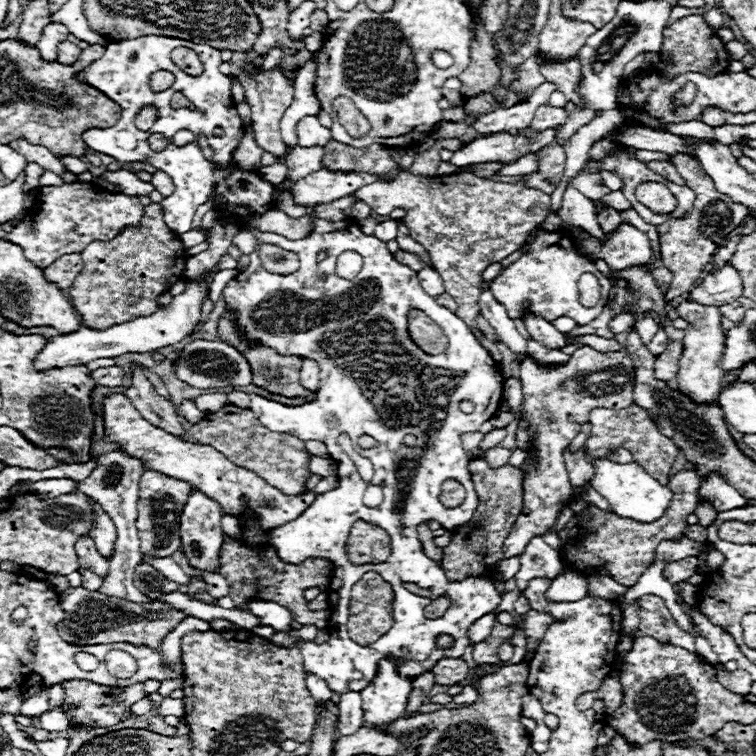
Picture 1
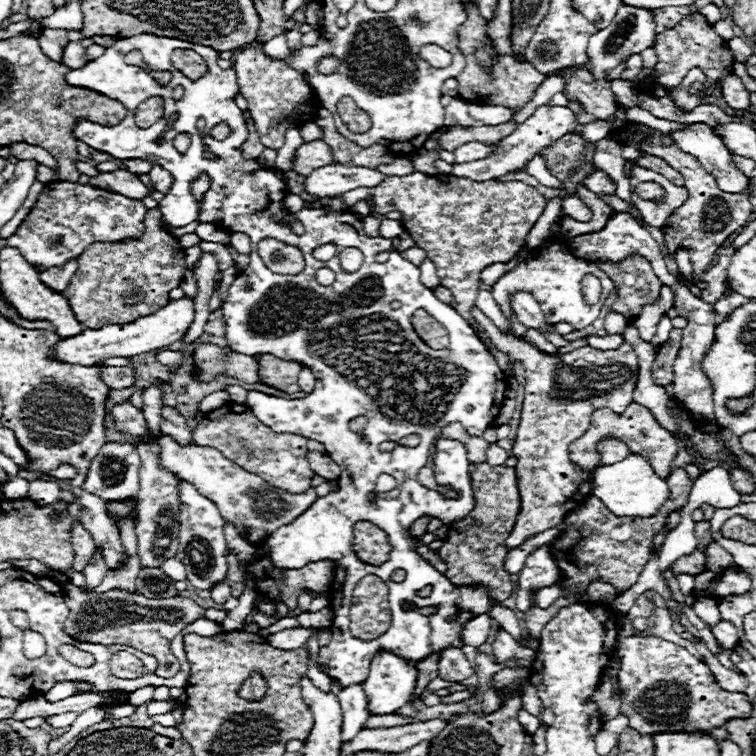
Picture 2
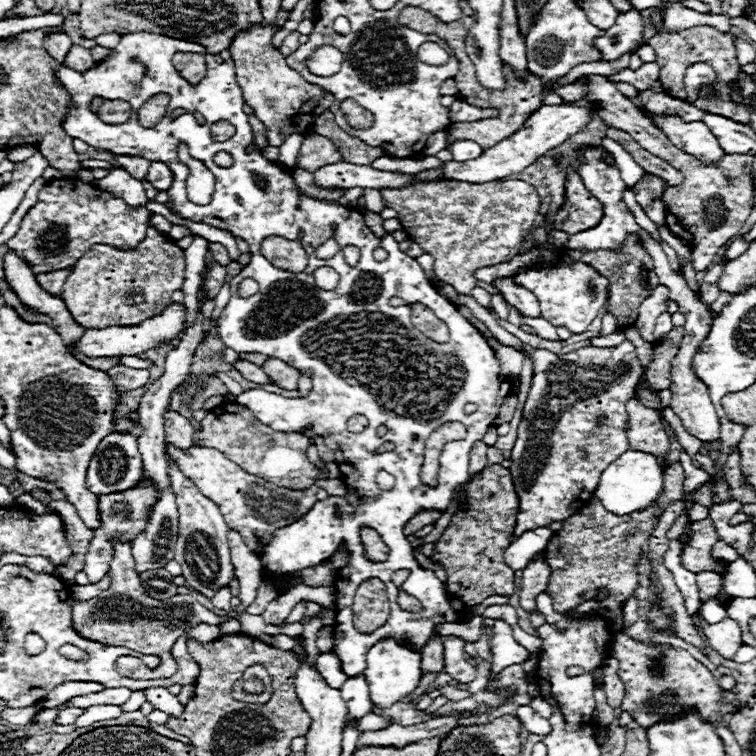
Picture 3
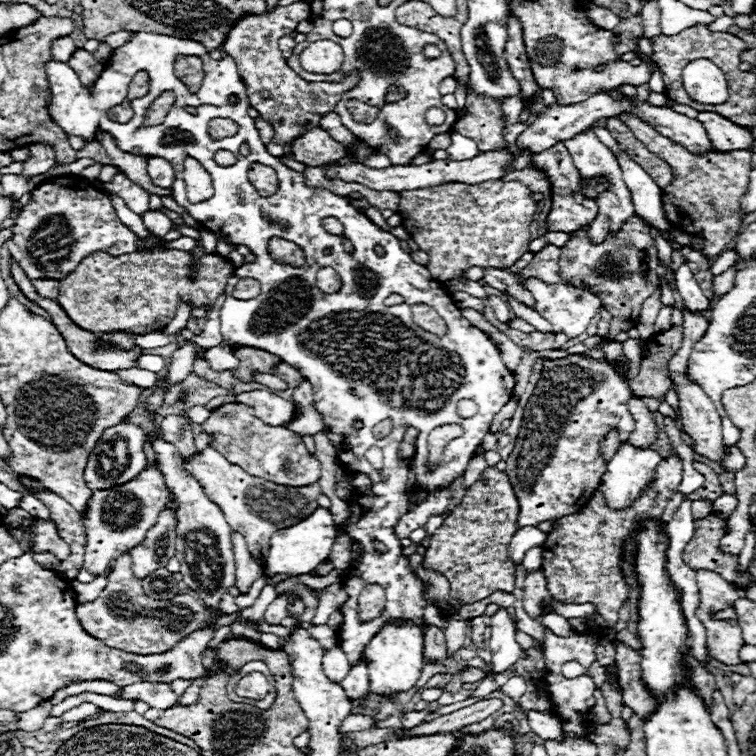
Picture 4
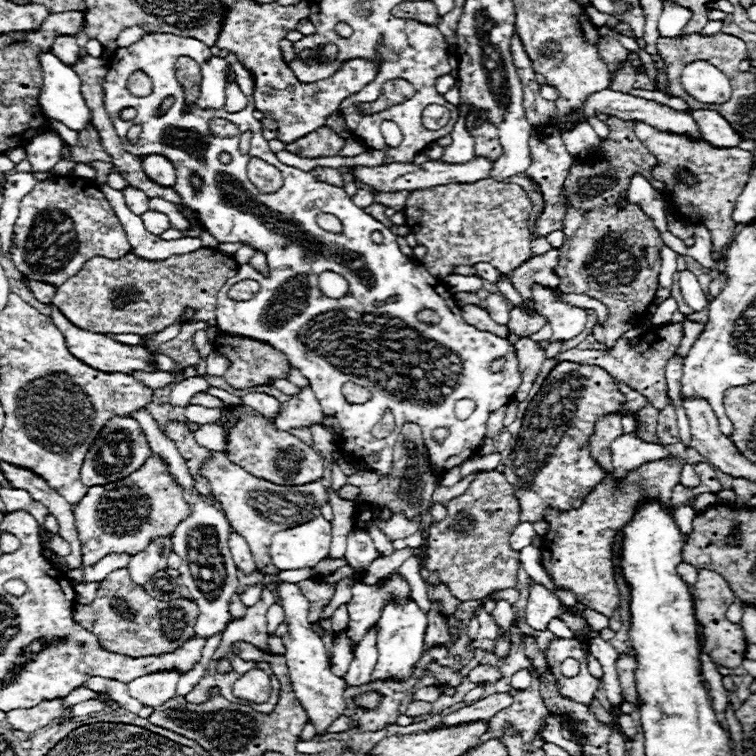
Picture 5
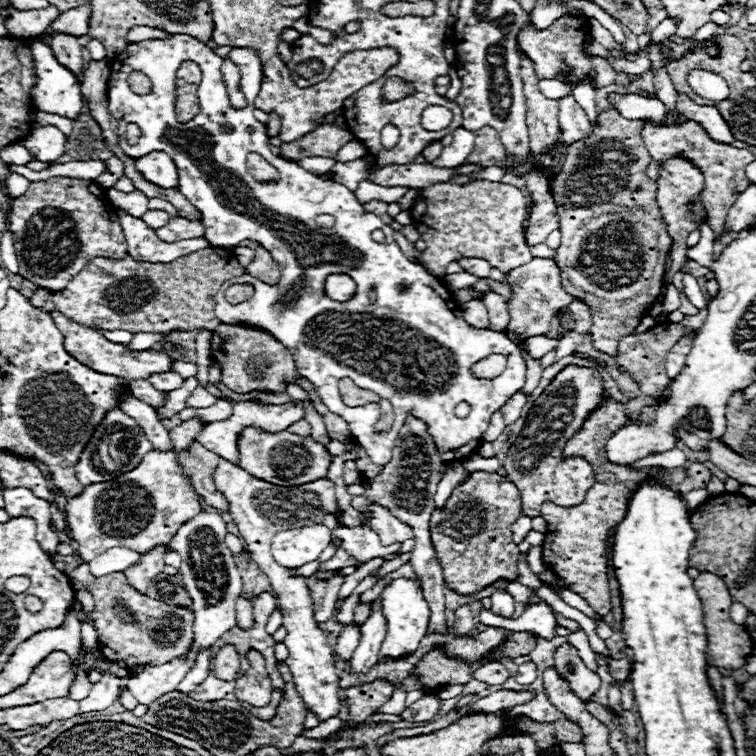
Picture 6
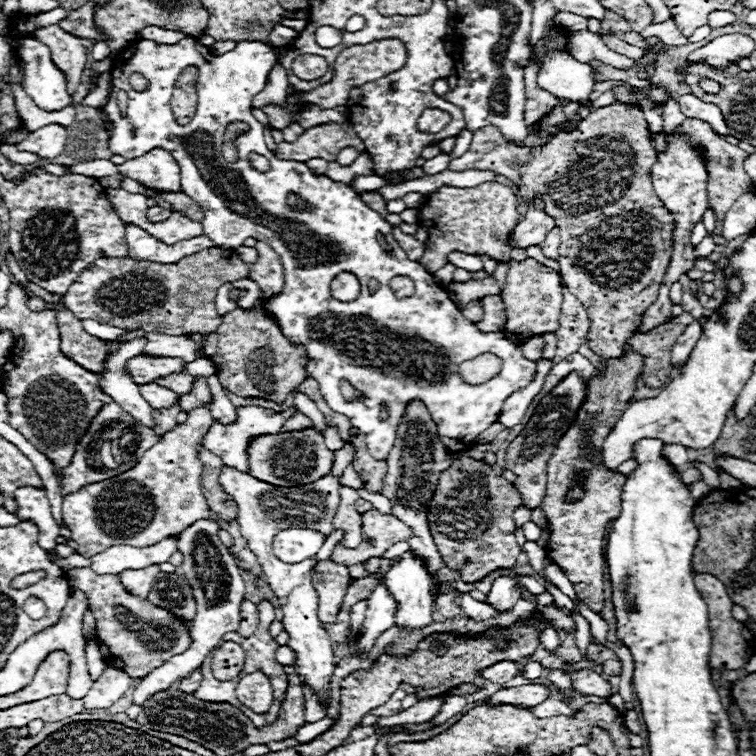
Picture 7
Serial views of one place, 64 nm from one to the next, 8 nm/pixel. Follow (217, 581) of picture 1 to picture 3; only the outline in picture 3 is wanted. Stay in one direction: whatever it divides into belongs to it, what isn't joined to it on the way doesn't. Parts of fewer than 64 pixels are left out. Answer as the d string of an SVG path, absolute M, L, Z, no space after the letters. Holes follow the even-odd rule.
M222 588L222 592L218 592L218 596L212 600L212 604L216 606L216 608L220 608L220 610L226 610L226 612L230 612L230 600L232 600L232 594L230 594L230 590L228 588Z

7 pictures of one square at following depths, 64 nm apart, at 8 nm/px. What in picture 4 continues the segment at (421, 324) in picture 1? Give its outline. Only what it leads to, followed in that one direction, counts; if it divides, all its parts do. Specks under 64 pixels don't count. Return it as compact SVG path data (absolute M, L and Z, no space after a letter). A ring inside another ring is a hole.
M416 304L416 306L412 308L412 314L414 314L414 322L416 322L418 326L426 328L428 332L434 332L434 334L440 334L440 336L442 336L442 332L446 332L446 330L444 330L446 324L444 324L444 320L436 314L434 308L430 308L430 306L426 306L426 304Z

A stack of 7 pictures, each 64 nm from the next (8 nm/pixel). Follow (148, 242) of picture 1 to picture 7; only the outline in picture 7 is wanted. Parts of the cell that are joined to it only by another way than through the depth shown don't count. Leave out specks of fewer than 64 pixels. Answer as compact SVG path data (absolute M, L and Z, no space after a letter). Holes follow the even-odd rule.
M208 248L186 256L176 264L138 262L132 258L102 258L90 264L64 294L66 308L80 320L92 318L114 328L146 328L146 332L186 332L208 336L222 324L216 312L216 292L222 284L250 276L250 264L242 262L236 250Z

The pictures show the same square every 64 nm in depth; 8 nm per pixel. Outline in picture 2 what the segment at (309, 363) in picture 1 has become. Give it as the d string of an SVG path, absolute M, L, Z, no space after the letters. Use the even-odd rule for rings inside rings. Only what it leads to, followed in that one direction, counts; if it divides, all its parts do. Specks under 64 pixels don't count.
M302 368L300 376L298 376L298 386L300 386L300 390L302 390L304 394L310 394L310 392L314 390L314 382L316 382L314 374L312 374L308 368Z

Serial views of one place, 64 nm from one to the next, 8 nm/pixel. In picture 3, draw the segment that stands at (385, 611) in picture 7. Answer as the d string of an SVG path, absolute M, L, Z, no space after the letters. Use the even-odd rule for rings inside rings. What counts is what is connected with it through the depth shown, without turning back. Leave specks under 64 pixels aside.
M364 674L348 678L342 684L340 692L348 704L348 720L358 720L372 710L372 700L368 694L368 682L366 682Z

